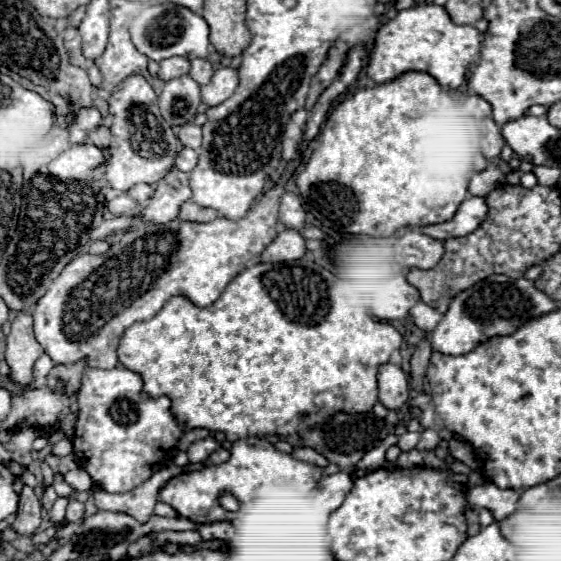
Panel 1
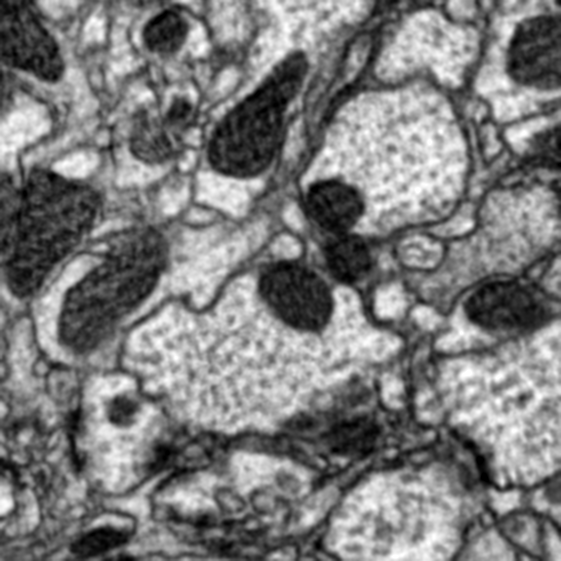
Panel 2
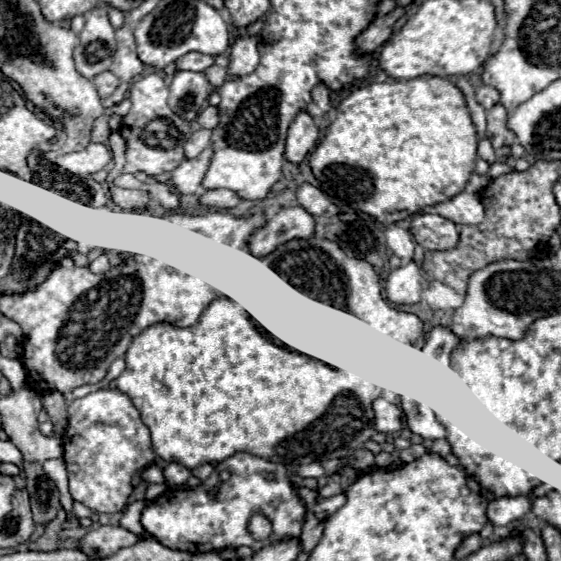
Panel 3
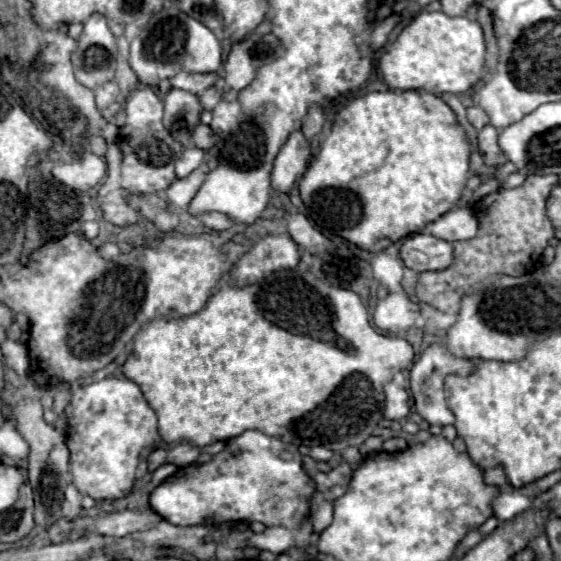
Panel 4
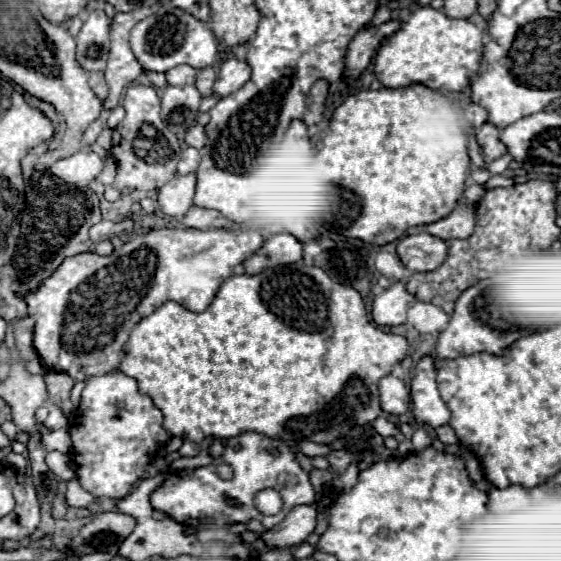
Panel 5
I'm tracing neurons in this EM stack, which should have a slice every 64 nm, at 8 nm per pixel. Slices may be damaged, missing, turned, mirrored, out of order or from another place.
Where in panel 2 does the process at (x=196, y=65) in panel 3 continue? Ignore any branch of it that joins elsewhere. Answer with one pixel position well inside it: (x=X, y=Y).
(x=175, y=72)

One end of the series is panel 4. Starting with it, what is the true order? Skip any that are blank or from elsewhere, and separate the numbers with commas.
4, 3, 5, 2, 1

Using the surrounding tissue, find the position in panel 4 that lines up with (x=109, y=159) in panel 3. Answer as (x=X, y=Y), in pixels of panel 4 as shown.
(x=103, y=171)

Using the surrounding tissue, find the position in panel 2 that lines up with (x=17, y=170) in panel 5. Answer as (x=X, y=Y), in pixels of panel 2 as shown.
(x=17, y=170)

